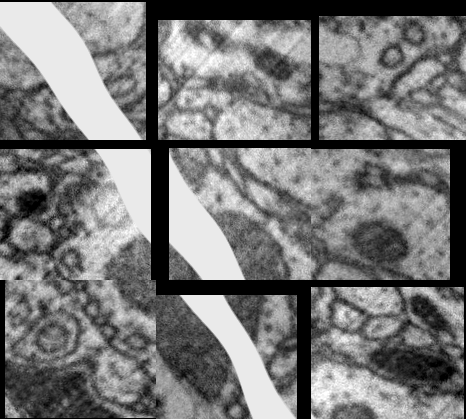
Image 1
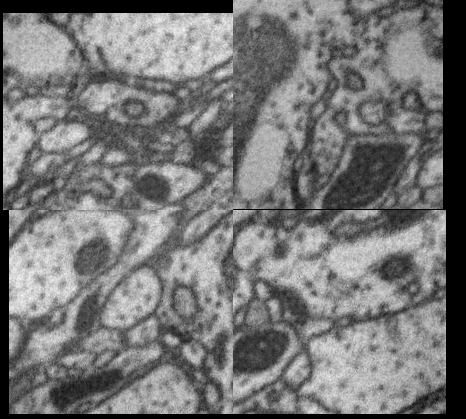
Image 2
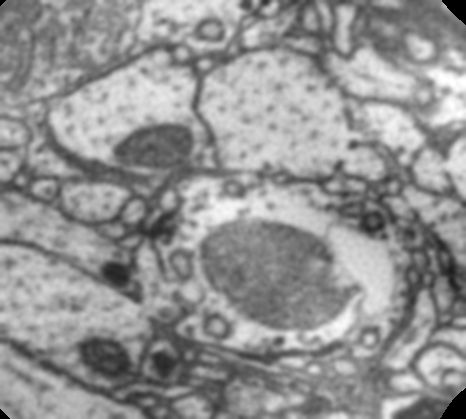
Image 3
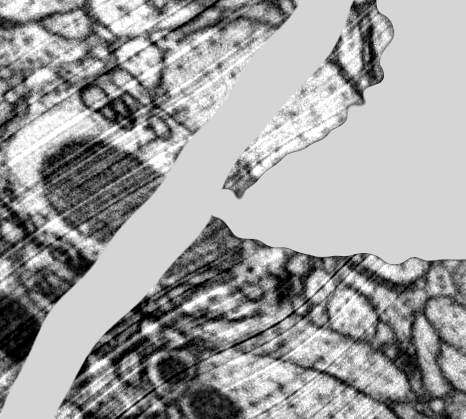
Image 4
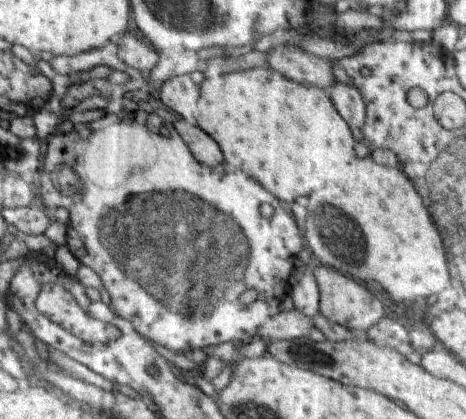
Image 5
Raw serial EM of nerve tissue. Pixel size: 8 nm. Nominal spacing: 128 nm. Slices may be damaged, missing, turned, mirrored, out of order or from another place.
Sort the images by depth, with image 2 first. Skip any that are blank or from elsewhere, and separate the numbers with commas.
2, 1, 5, 3, 4

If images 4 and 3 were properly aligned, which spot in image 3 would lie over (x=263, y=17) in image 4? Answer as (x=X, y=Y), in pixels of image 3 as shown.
(x=317, y=45)

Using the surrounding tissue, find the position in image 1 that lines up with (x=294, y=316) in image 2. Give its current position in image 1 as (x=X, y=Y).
(x=408, y=102)

